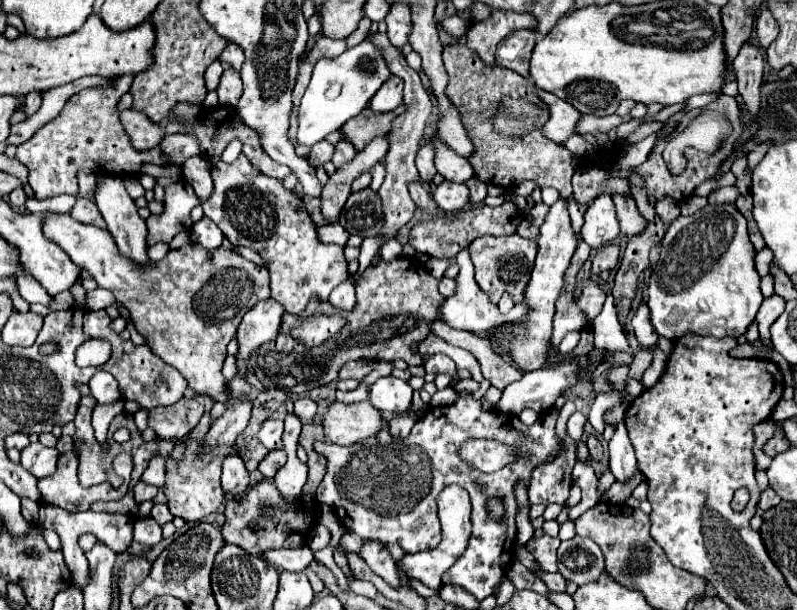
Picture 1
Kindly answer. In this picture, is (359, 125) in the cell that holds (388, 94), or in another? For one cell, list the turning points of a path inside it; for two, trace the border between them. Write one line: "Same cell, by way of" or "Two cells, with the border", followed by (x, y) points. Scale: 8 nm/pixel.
Two cells, with the border (369, 107), (372, 108), (373, 111), (382, 113), (391, 112), (392, 110), (395, 110), (398, 106), (403, 105)

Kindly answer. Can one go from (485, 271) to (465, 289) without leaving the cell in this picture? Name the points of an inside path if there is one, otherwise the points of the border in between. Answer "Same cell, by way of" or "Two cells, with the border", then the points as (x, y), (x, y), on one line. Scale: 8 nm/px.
Two cells, with the border (469, 249), (471, 261), (474, 263), (475, 279), (478, 286), (488, 295), (491, 301), (496, 302)

